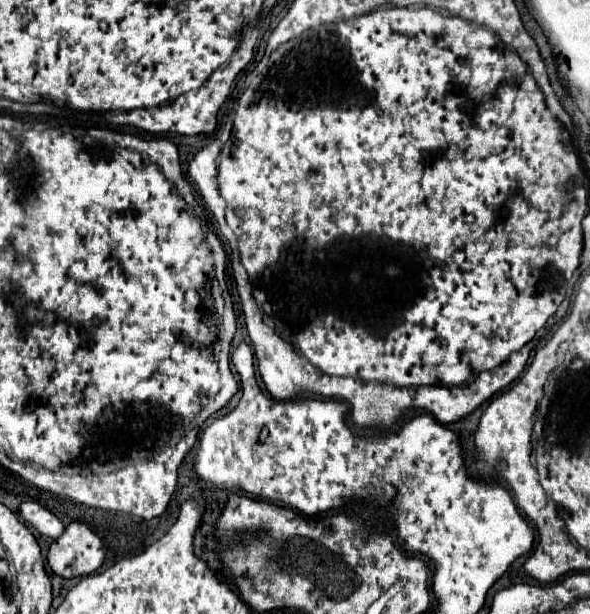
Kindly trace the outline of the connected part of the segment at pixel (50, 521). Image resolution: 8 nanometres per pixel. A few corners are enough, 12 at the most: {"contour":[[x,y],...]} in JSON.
{"contour":[[36,502],[20,514],[44,536],[60,538],[64,524]]}

